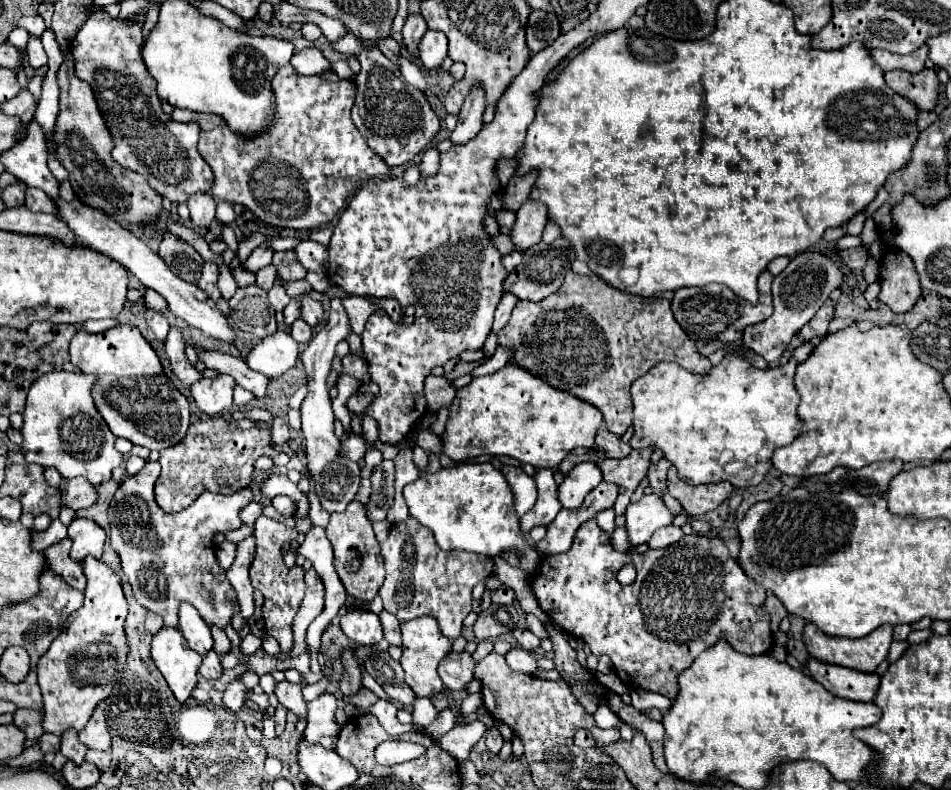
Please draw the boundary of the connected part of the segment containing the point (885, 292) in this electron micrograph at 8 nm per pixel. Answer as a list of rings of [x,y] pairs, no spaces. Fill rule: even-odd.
[[[888,252],[880,262],[880,300],[894,312],[908,312],[922,296],[920,280],[906,252]]]

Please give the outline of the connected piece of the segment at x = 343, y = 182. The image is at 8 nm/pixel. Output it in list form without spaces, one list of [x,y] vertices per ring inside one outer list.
[[[286,64],[274,76],[272,86],[278,102],[278,120],[262,136],[248,140],[240,138],[230,132],[224,122],[210,132],[200,132],[198,152],[214,172],[214,186],[210,194],[216,200],[246,206],[270,226],[294,230],[314,230],[328,226],[346,206],[348,198],[366,180],[386,178],[390,168],[374,150],[368,148],[350,118],[350,110],[356,98],[354,80],[340,80],[332,70],[326,72],[326,80],[324,76],[300,76],[290,64]]]

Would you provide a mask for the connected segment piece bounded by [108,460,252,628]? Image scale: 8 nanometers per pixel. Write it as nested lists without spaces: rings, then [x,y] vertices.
[[[148,460],[142,472],[120,484],[108,508],[110,546],[120,556],[122,572],[138,604],[162,616],[164,626],[176,626],[178,604],[190,602],[208,624],[222,628],[236,610],[236,592],[216,562],[212,534],[242,526],[238,510],[252,500],[252,492],[248,488],[230,496],[202,492],[186,510],[166,514],[154,500],[154,482],[158,474],[160,464]]]

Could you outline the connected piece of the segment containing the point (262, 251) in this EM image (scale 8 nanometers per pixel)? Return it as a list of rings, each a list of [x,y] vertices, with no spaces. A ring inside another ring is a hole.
[[[262,244],[242,262],[242,268],[248,270],[248,272],[258,272],[260,268],[264,268],[264,266],[268,266],[272,262],[272,254],[274,252],[270,250],[270,246]]]

